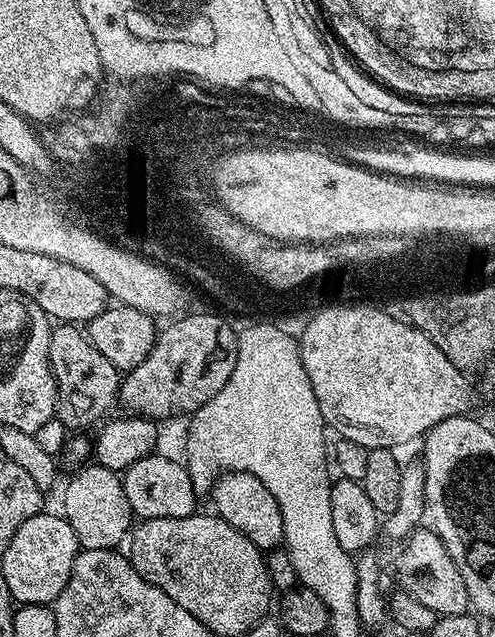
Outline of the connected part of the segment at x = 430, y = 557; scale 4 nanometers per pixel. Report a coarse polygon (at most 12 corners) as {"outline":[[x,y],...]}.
{"outline":[[415,529],[397,589],[436,615],[471,609],[464,576],[433,529]]}

